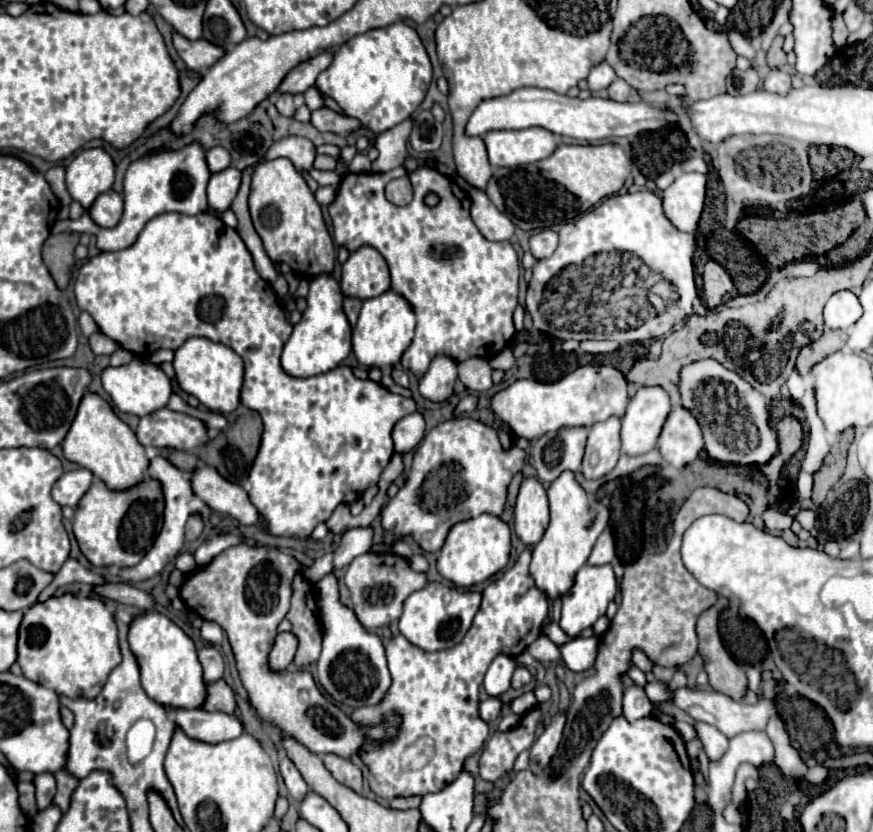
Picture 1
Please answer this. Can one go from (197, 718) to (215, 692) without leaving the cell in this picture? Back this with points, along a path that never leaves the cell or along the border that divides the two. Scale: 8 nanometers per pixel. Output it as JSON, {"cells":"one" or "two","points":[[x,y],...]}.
{"cells":"two","points":[[201,708],[204,708],[206,711],[211,712],[223,711],[228,713],[235,713]]}

